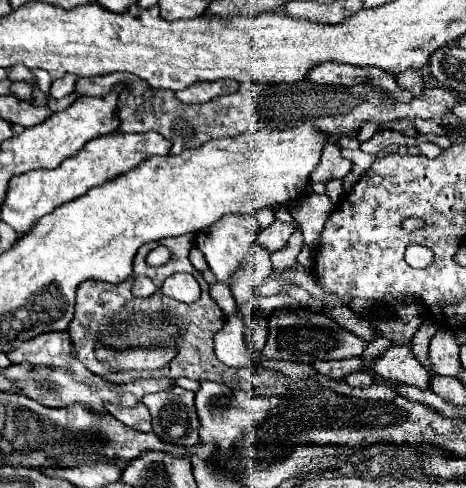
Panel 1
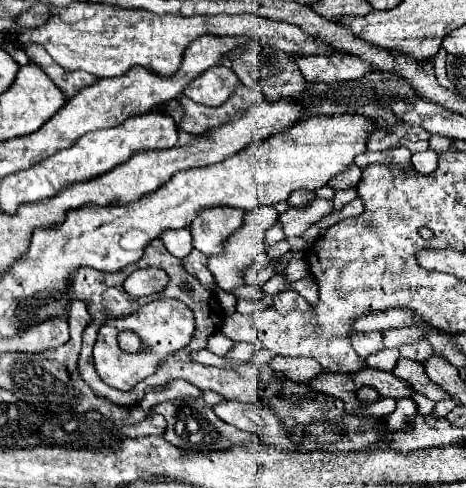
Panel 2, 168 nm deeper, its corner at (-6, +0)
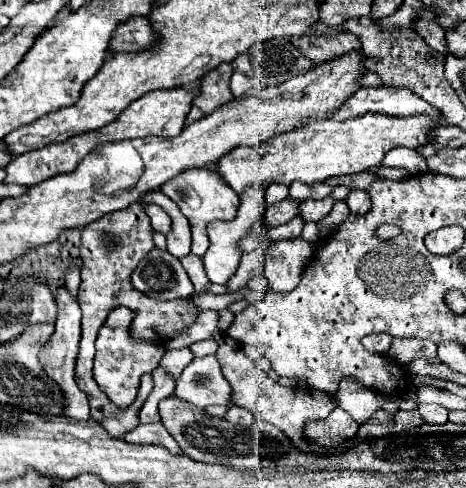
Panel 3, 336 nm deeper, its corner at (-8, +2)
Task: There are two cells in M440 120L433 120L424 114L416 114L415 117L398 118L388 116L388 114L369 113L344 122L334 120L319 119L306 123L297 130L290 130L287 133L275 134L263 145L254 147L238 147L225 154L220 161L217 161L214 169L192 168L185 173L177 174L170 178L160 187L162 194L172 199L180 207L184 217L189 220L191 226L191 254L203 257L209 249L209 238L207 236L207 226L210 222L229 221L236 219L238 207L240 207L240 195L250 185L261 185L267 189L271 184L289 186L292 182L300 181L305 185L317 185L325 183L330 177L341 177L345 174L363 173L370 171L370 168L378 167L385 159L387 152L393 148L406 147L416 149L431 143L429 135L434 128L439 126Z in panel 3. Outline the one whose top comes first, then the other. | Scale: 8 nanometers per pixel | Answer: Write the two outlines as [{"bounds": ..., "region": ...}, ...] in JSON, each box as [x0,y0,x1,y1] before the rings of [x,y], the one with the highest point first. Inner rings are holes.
[{"bounds":[214,113,440,195],"region":[[[369,113],[344,122],[319,119],[297,130],[275,134],[263,145],[235,148],[217,161],[214,171],[238,195],[242,195],[250,185],[261,185],[263,189],[275,183],[290,187],[295,181],[317,185],[330,177],[370,171],[370,168],[380,166],[387,152],[398,146],[416,149],[431,143],[429,135],[439,123],[440,120],[424,114],[398,118]]]},{"bounds":[160,168,240,257],"region":[[[192,168],[185,173],[177,174],[170,178],[160,187],[162,194],[172,199],[180,207],[184,217],[189,220],[191,226],[191,254],[203,257],[209,249],[209,238],[207,236],[207,226],[210,222],[229,221],[236,219],[238,207],[240,207],[240,195],[236,194],[227,182],[220,177],[214,169]]]}]

